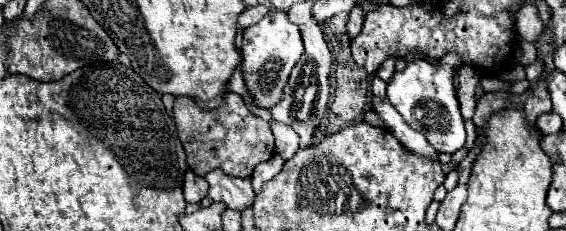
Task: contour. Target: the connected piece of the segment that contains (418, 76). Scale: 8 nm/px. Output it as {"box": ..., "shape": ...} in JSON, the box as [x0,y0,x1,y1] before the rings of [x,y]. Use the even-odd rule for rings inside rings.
{"box":[387,54,465,152],"shape":[[[447,54],[439,60],[439,66],[429,64],[427,60],[411,60],[407,62],[403,72],[395,72],[387,84],[387,98],[397,108],[397,112],[405,118],[405,122],[421,132],[437,152],[457,152],[465,146],[465,120],[459,112],[459,102],[453,88],[453,74],[461,66],[461,58],[457,54]],[[427,102],[437,102],[445,114],[437,110],[427,110]]]}

